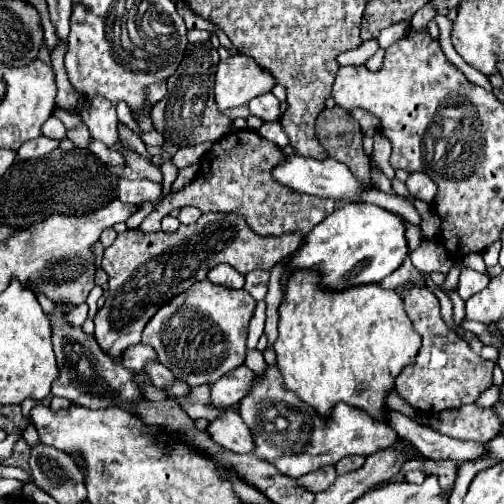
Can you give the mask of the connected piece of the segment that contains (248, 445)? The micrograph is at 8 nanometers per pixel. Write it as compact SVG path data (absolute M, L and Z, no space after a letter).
M226 409L220 417L210 421L206 431L208 435L212 435L214 443L220 443L220 447L228 451L234 451L234 453L252 453L254 451L250 429L244 425L238 411L234 409Z

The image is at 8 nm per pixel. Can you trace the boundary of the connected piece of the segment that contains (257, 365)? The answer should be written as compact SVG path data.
M248 349L246 351L246 363L244 363L248 369L252 369L256 375L264 375L264 369L266 369L266 361L262 357L262 353L258 349Z

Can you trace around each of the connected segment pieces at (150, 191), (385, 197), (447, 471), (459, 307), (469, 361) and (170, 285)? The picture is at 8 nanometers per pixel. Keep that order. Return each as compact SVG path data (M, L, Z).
M120 179L120 183L116 185L116 197L122 203L130 203L130 205L140 205L144 201L156 201L162 193L162 185L154 183L150 179Z
M368 191L362 197L362 201L368 201L368 203L374 203L378 207L384 207L388 211L394 211L394 213L398 213L400 217L404 217L412 225L420 227L420 223L422 223L422 217L416 211L416 207L412 205L412 201L408 201L406 197L400 197L396 193L390 195L390 193L384 193L384 191Z
M424 459L424 473L426 475L436 475L442 487L444 499L450 499L454 479L456 479L458 463L454 459Z
M444 290L450 297L453 303L453 317L455 323L459 326L465 319L465 301L458 295L457 292Z
M404 287L402 301L414 329L422 335L422 347L412 365L396 377L394 385L398 395L422 415L440 413L444 409L456 409L474 403L476 397L492 385L492 369L496 363L476 355L470 345L452 333L442 317L438 298L428 288Z
M206 213L192 225L182 225L174 233L144 233L126 229L104 251L102 269L108 273L108 297L98 309L94 337L112 357L120 357L126 347L140 343L144 325L168 303L168 299L206 279L206 273L220 263L232 265L242 275L264 269L270 271L280 259L292 255L302 243L302 235L286 233L280 237L260 237L250 231L244 217L234 213Z

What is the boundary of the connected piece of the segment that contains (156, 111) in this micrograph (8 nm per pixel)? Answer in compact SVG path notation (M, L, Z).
M210 41L188 43L176 75L168 79L168 95L160 99L160 103L156 103L156 107L150 111L154 129L164 135L166 143L190 147L206 141L218 141L232 131L232 121L216 107L216 101L212 99L212 83L218 63L218 51Z

